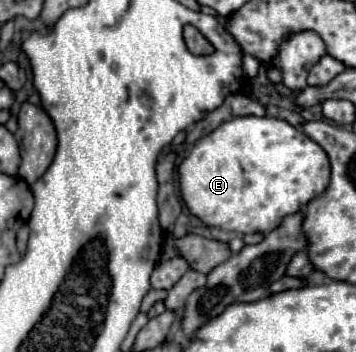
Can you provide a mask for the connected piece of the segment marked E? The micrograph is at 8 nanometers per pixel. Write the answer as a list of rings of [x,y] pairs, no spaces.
[[[241,116],[201,138],[179,166],[183,200],[193,216],[227,232],[269,232],[309,200],[321,196],[331,178],[323,148],[279,118]]]

